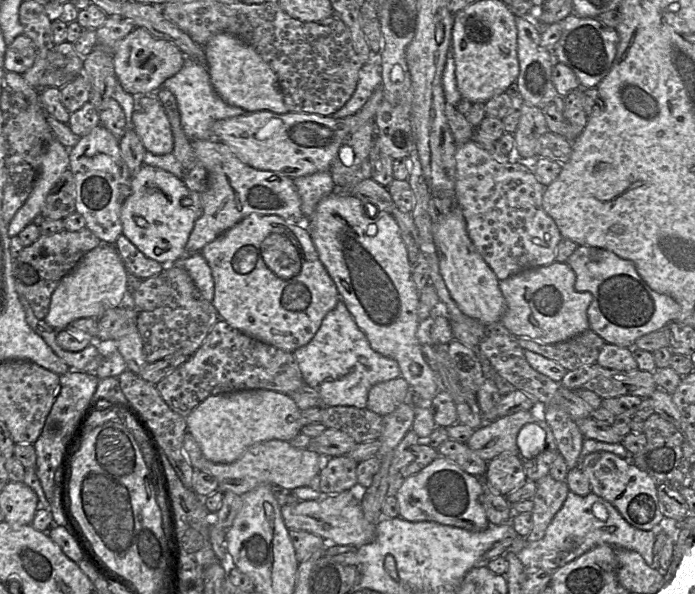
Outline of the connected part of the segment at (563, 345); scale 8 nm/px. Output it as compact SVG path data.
M587 330L556 344L543 345L526 338L518 338L518 343L522 349L551 359L567 371L573 371L597 363L599 353L606 342L596 332Z

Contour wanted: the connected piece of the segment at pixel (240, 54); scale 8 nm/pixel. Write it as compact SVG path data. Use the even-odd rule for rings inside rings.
M219 33L204 45L204 52L211 84L226 103L240 107L246 112L289 112L277 75L253 47L234 35Z

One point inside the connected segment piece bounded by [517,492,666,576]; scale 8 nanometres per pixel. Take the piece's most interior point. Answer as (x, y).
(583, 523)

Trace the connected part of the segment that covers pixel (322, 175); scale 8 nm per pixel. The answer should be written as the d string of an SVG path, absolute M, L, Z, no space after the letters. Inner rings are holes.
M330 170L296 177L293 179L301 198L301 209L304 218L309 222L318 203L326 196L334 193L334 183Z

